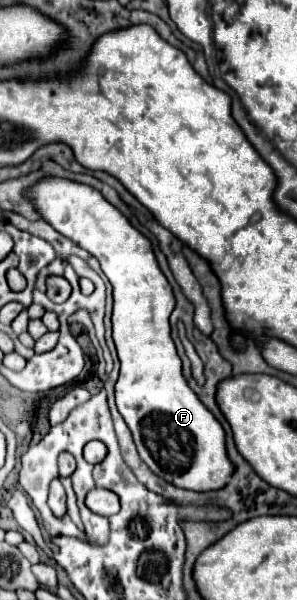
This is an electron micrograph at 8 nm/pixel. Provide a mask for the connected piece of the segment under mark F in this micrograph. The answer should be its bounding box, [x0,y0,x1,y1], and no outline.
[28,178,234,492]

